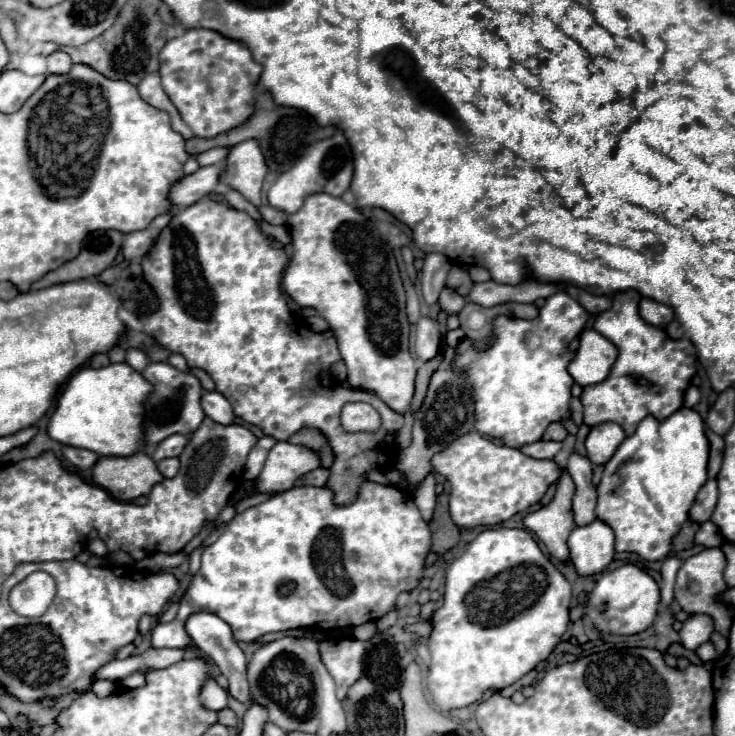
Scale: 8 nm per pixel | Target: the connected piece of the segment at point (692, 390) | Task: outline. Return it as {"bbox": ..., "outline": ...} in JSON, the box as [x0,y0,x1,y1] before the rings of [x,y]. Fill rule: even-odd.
{"bbox":[684,385,701,408],"outline":[[[690,385],[684,397],[684,406],[687,408],[694,408],[701,399],[701,393],[698,387]]]}

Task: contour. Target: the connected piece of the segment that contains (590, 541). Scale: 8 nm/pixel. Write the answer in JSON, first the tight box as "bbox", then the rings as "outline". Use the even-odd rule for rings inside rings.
{"bbox":[570,519,614,577],"outline":[[[598,519],[588,527],[574,527],[570,539],[570,561],[580,577],[602,573],[614,561],[614,533]]]}

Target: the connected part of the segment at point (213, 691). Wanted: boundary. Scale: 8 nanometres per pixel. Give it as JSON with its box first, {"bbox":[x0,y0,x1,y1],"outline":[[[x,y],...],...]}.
{"bbox":[200,679,228,711],"outline":[[[210,679],[204,685],[204,691],[200,693],[200,701],[212,711],[222,711],[228,707],[228,693],[214,679]]]}

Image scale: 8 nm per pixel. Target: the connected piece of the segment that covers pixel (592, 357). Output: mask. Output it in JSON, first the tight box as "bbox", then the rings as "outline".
{"bbox":[568,329,616,387],"outline":[[[584,329],[578,341],[576,355],[568,363],[568,373],[582,387],[600,383],[616,361],[616,347],[594,329]]]}

